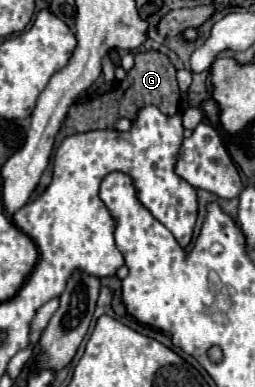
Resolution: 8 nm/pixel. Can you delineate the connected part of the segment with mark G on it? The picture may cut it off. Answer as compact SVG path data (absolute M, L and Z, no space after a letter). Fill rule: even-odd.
M140 52L136 54L136 64L128 72L126 80L120 82L120 88L102 94L86 104L74 104L68 110L68 116L56 134L56 144L60 144L66 136L72 132L88 132L88 130L98 130L98 128L114 128L116 120L120 118L136 118L136 112L140 106L154 104L156 108L164 110L166 114L176 114L178 112L178 86L176 86L176 68L172 66L170 58L160 52Z

